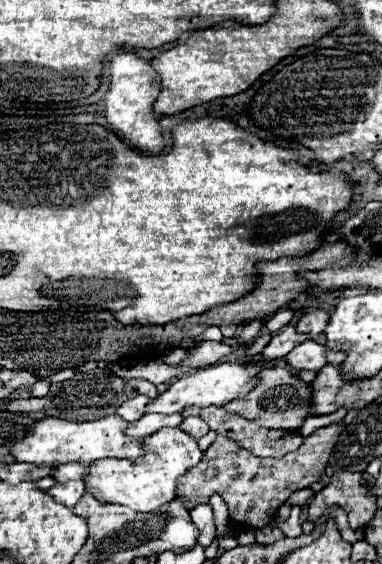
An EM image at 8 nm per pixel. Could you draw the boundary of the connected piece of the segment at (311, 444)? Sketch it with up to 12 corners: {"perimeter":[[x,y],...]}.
{"perimeter":[[342,425],[280,459],[216,437],[178,479],[186,509],[218,493],[228,521],[262,529],[322,477]]}

